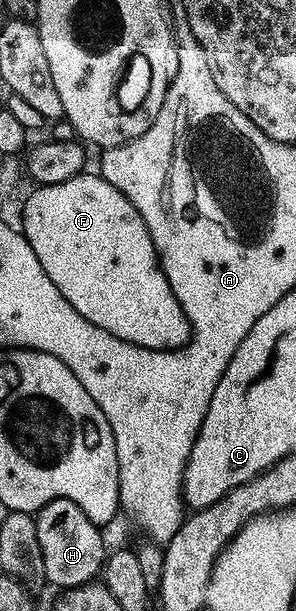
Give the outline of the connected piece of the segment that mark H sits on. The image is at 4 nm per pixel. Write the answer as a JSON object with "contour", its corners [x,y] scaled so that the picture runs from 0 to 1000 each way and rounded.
{"contour":[[[220,813],[182,817],[135,831],[118,849],[128,889],[142,895],[145,949],[193,957],[203,967],[226,967],[321,953],[341,943],[358,910],[351,879],[338,874],[348,871],[341,861],[314,856],[304,843],[291,843],[291,836],[264,830],[264,823]]]}

